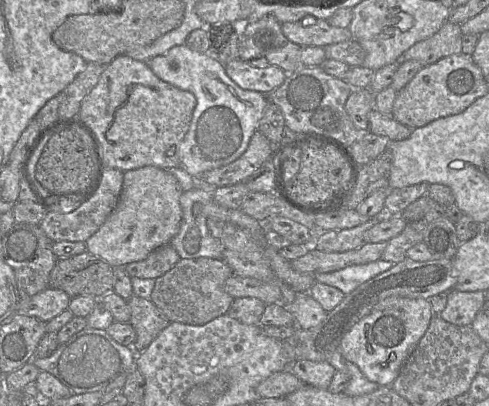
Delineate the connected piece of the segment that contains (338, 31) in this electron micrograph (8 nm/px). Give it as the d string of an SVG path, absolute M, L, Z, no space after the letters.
M316 20L312 25L286 22L281 24L281 30L290 42L300 47L326 47L352 38L348 28L331 26L326 20Z

